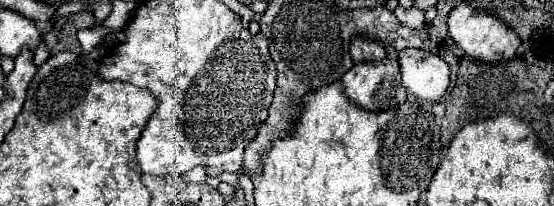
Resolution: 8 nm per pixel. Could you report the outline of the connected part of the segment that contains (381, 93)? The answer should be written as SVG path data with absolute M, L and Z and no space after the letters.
M391 48L387 50L387 58L385 62L381 60L365 60L367 64L355 64L345 76L343 76L343 86L345 86L345 94L361 108L365 110L385 110L385 108L393 108L397 104L403 104L407 100L407 90L403 86L401 80L401 72L399 72L399 60L397 60L397 52Z

